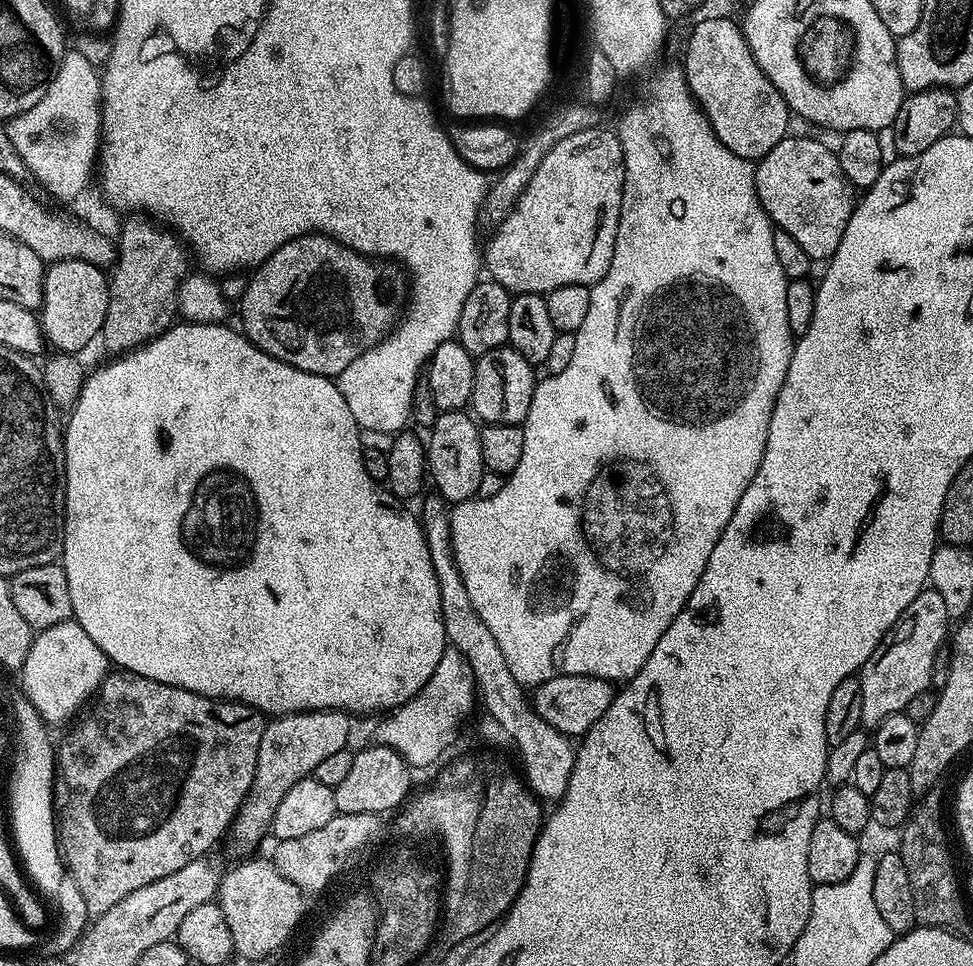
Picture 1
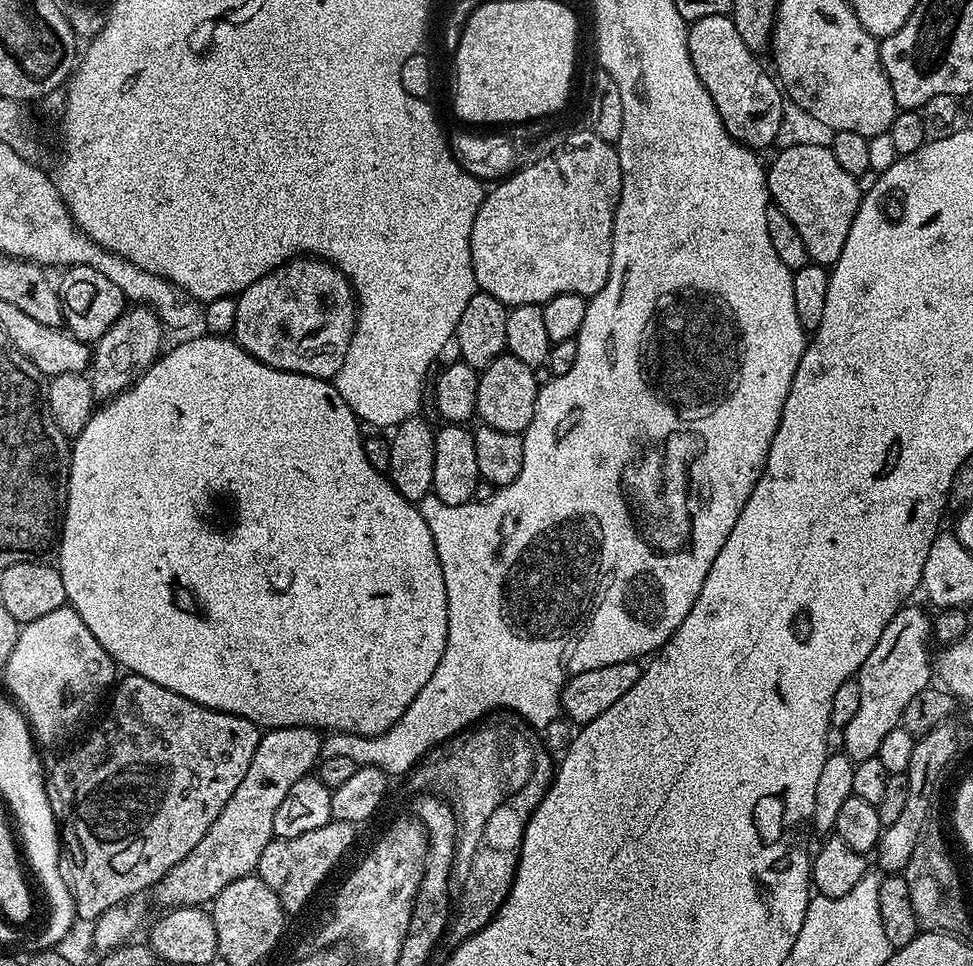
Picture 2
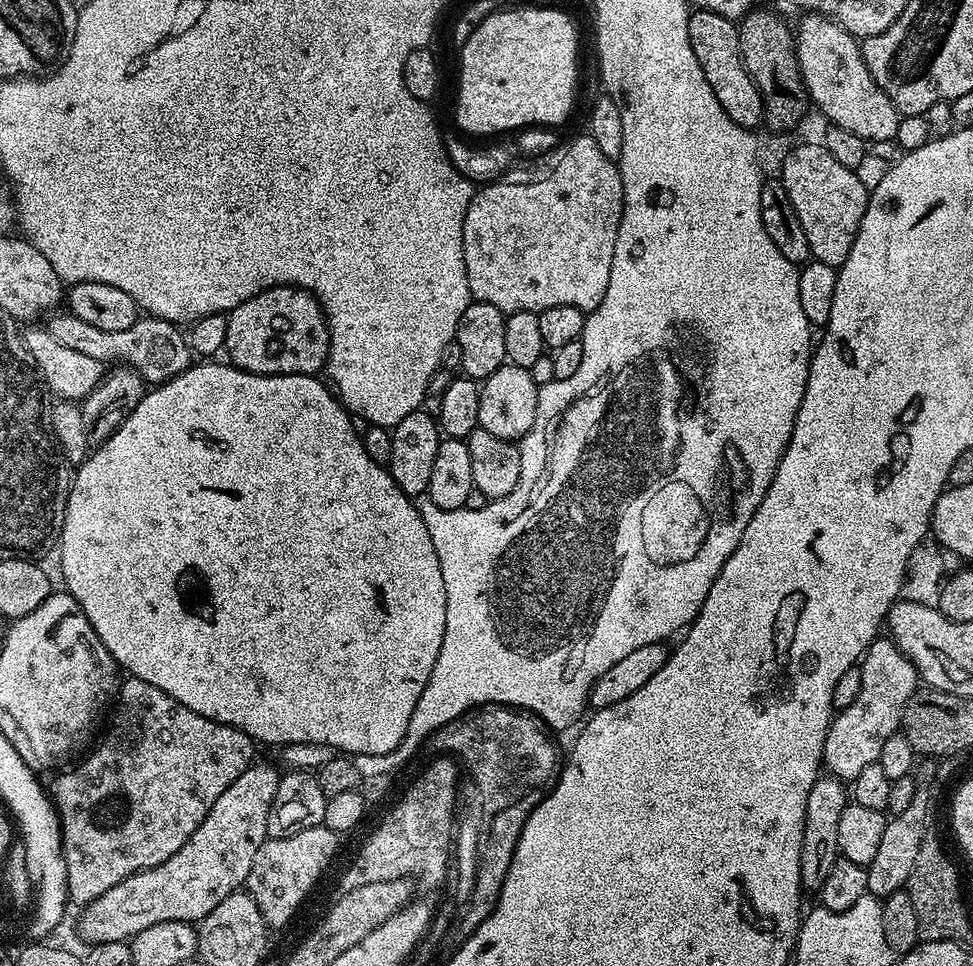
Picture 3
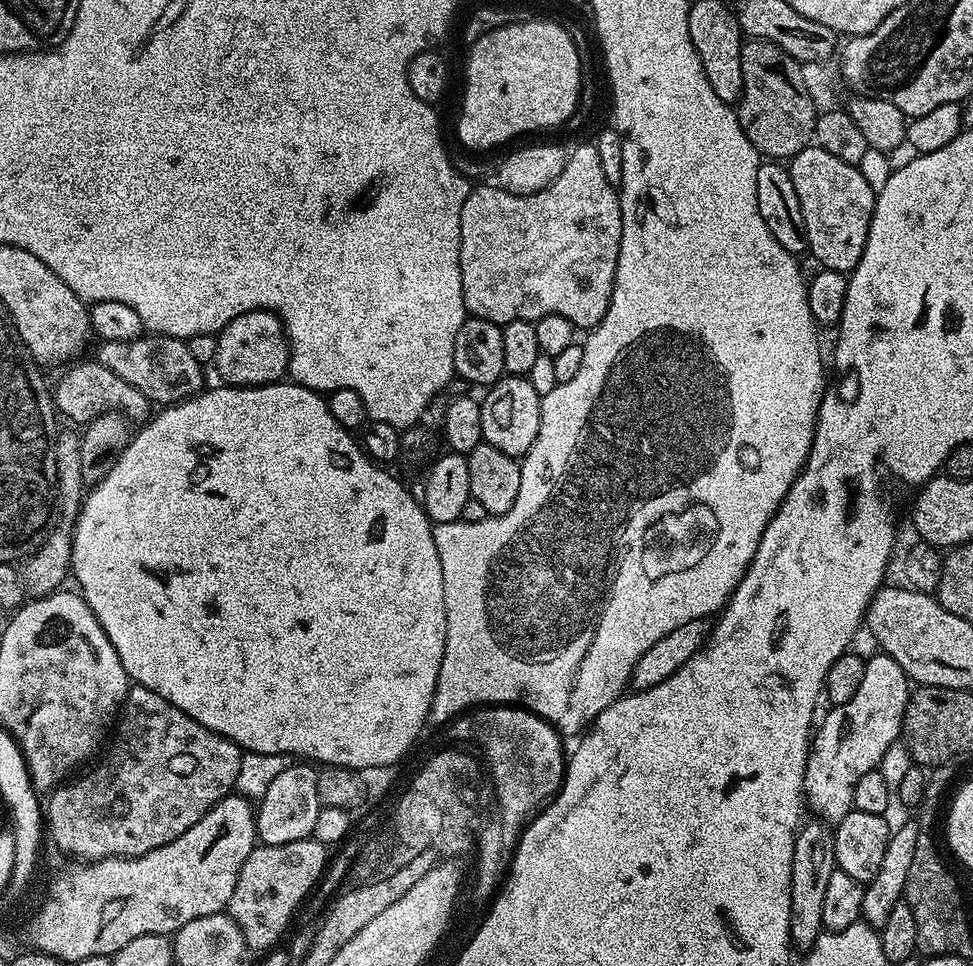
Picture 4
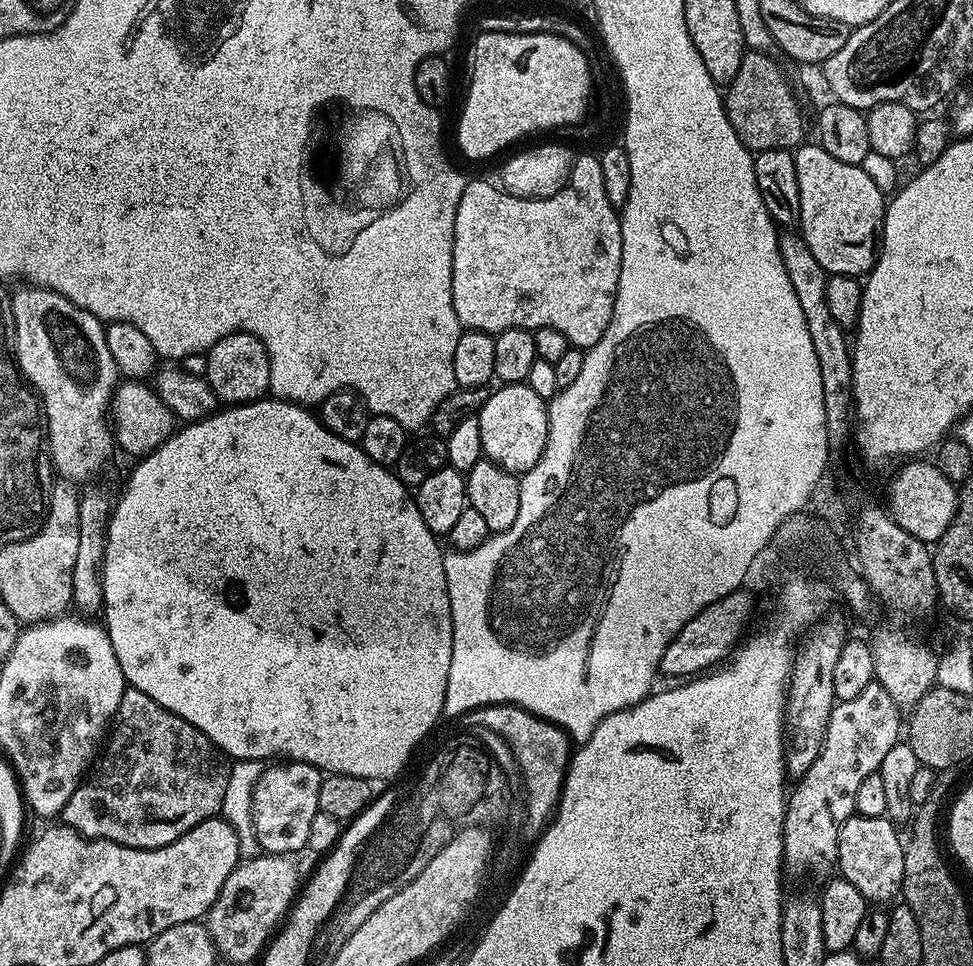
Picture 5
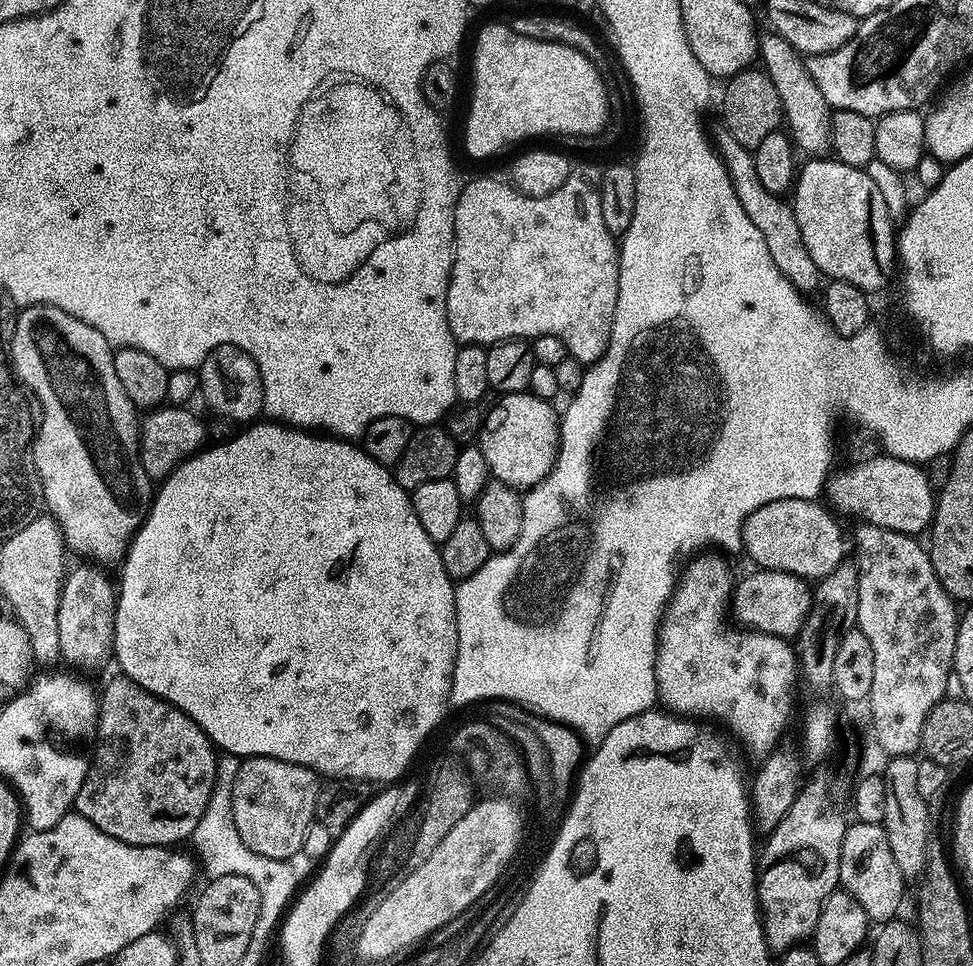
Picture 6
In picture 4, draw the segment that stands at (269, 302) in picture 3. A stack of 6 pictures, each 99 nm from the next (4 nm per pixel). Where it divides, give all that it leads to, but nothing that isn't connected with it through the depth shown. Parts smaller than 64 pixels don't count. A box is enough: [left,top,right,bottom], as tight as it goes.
[214,312,290,388]

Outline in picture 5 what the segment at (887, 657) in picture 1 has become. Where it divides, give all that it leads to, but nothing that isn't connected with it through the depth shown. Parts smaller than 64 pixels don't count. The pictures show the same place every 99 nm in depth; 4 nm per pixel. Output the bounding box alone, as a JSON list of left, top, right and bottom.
[784,682,902,876]

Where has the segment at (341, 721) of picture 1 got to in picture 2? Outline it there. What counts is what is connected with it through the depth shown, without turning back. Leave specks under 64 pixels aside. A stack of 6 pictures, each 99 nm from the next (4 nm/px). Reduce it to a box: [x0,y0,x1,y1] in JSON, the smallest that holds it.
[154,728,322,910]

